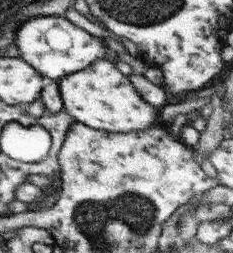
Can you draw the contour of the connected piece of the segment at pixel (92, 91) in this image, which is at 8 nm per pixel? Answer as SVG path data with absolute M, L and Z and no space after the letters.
M95 60L87 67L63 76L56 82L64 112L86 127L107 133L131 133L161 125L160 108L145 103L131 85L128 76L115 69L108 60Z

